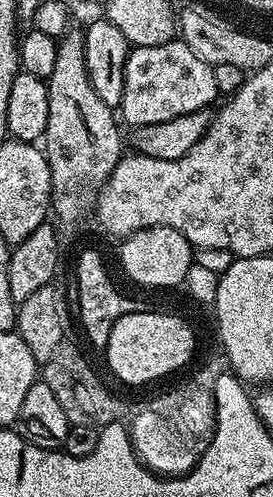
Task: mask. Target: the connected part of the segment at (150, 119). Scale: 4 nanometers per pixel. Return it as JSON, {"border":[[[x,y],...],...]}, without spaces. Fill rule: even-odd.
{"border":[[[172,39],[159,45],[159,69],[133,69],[133,55],[128,52],[125,91],[117,109],[122,120],[127,120],[131,127],[166,123],[169,119],[177,119],[177,115],[189,115],[193,111],[207,109],[217,94],[213,67],[205,63],[205,59],[197,59],[197,55],[189,51],[182,39]]]}

